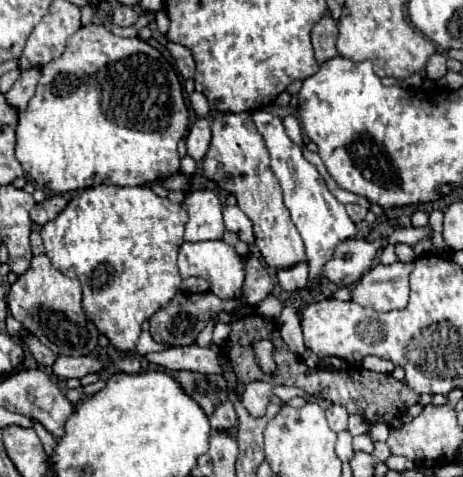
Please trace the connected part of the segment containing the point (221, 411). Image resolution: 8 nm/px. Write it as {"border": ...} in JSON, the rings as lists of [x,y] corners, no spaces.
{"border":[[[230,401],[222,403],[214,411],[214,415],[210,415],[210,425],[212,425],[214,431],[228,431],[228,429],[232,429],[236,425],[236,421],[238,421],[238,417],[236,417],[236,411],[234,411]]]}

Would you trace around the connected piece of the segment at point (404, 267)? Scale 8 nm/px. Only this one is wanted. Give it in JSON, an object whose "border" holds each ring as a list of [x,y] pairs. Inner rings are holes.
{"border":[[[392,263],[392,265],[376,265],[372,267],[356,285],[354,285],[354,301],[362,307],[370,307],[376,311],[400,309],[408,303],[410,293],[410,273],[414,263]]]}

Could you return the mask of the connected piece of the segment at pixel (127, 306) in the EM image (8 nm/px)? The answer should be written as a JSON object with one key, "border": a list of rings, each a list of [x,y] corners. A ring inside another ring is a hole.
{"border":[[[98,185],[74,197],[56,219],[42,225],[40,235],[46,255],[60,273],[80,281],[84,313],[98,327],[98,331],[108,337],[114,349],[134,353],[142,323],[150,319],[160,307],[166,307],[180,289],[182,277],[176,267],[176,255],[184,243],[186,221],[186,211],[178,203],[170,203],[168,199],[154,195],[146,185]]]}

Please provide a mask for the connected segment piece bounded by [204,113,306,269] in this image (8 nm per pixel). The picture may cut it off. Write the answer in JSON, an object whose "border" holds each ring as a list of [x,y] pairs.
{"border":[[[218,113],[212,121],[212,143],[210,149],[204,157],[204,175],[218,183],[222,189],[232,193],[238,201],[238,207],[252,219],[254,223],[254,233],[256,233],[256,247],[260,249],[264,261],[270,267],[288,267],[288,263],[298,263],[300,259],[306,259],[304,253],[304,243],[302,237],[298,235],[294,223],[290,221],[290,213],[282,201],[282,189],[278,185],[278,179],[270,171],[270,155],[268,149],[264,147],[264,139],[258,133],[252,113]]]}

